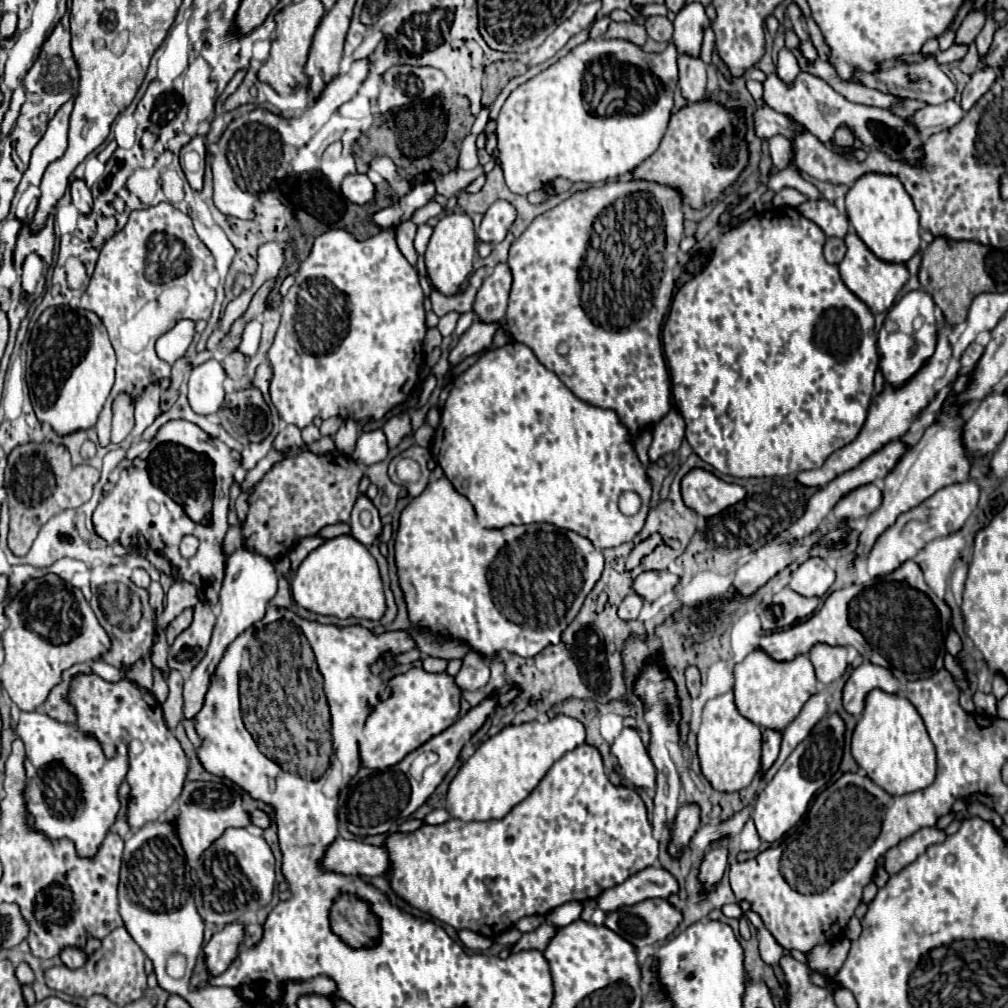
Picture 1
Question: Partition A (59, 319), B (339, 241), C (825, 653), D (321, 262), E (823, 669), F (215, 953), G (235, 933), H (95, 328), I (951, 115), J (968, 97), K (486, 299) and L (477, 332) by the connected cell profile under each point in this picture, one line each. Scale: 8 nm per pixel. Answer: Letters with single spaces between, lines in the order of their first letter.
A H
B D
C E
F G
I
J
K
L

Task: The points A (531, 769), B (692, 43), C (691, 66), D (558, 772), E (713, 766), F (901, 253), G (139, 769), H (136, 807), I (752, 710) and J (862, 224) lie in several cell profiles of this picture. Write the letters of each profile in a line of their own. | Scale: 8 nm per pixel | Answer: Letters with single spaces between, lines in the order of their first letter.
A
B
C
D
E
F J
G H
I

